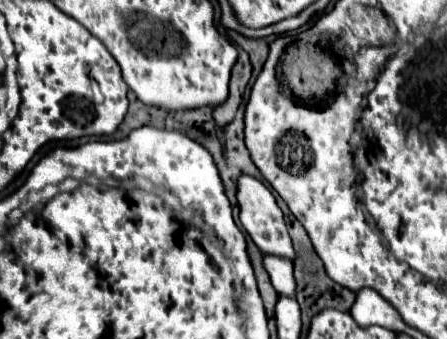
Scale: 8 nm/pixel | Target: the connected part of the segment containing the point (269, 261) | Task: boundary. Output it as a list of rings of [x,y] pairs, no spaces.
[[[265,256],[263,266],[269,272],[271,282],[279,294],[289,296],[289,298],[297,296],[297,282],[293,276],[293,262],[291,260],[277,258],[277,256]]]

